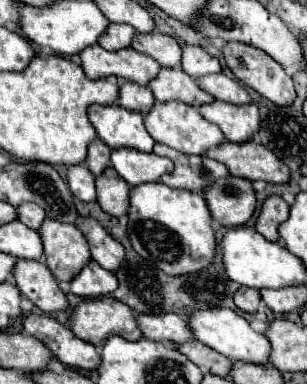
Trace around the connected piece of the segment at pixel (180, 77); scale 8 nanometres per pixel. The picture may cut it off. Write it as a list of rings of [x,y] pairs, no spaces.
[[[161,68],[157,78],[151,80],[149,88],[153,90],[153,96],[157,102],[177,100],[195,108],[207,102],[215,102],[215,98],[211,98],[211,94],[201,90],[197,82],[181,68]]]

